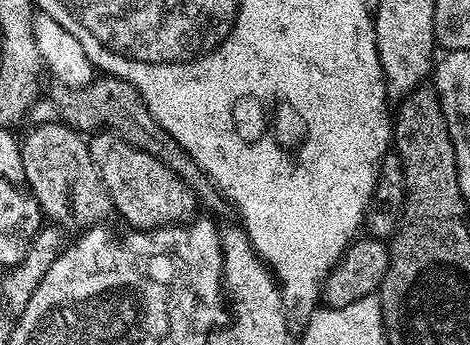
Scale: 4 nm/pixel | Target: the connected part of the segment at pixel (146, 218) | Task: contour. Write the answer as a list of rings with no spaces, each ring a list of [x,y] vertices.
[[[107,130],[96,132],[88,140],[91,161],[99,169],[99,177],[113,202],[113,210],[129,222],[130,228],[150,231],[152,227],[171,227],[184,224],[194,218],[193,210],[199,207],[199,200],[193,190],[184,183],[163,161],[155,161],[151,153],[135,149],[126,139]]]

